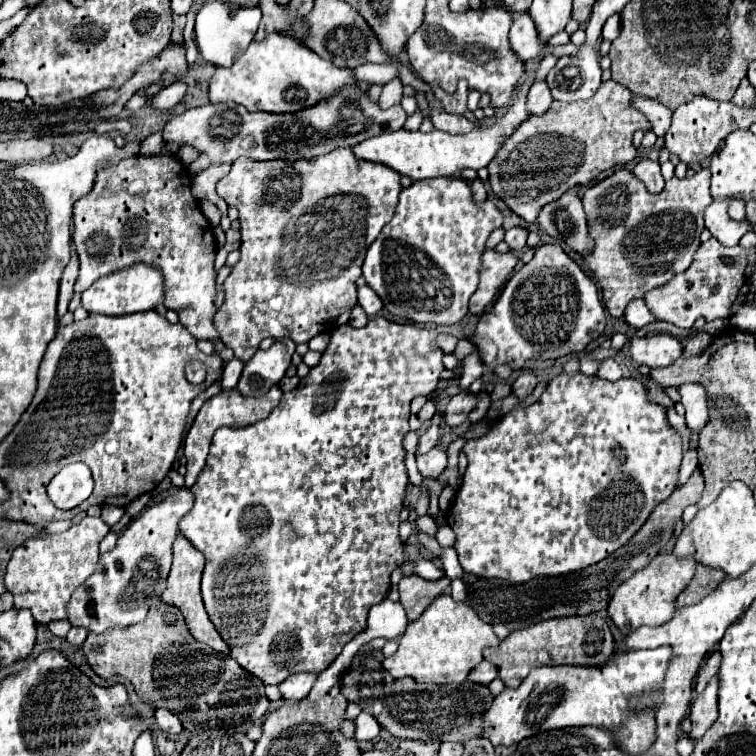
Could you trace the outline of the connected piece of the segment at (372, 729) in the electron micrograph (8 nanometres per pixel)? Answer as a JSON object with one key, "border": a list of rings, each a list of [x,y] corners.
{"border":[[[361,713],[355,719],[355,739],[357,741],[371,741],[379,735],[379,731],[381,731],[381,725],[369,713]]]}

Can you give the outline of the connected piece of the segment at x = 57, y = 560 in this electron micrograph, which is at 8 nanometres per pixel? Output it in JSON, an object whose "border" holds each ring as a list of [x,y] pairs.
{"border":[[[85,517],[65,533],[53,537],[35,537],[21,543],[7,565],[5,587],[15,597],[17,609],[29,609],[37,623],[51,623],[67,617],[67,603],[73,591],[97,569],[99,543],[109,533],[101,517]]]}

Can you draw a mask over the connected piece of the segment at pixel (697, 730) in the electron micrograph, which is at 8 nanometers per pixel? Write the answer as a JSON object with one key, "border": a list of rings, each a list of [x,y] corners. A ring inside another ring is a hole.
{"border":[[[713,675],[713,679],[707,683],[705,691],[695,697],[689,709],[689,717],[693,721],[693,729],[689,733],[691,739],[699,741],[701,735],[715,723],[717,719],[717,689],[719,689],[719,677]]]}

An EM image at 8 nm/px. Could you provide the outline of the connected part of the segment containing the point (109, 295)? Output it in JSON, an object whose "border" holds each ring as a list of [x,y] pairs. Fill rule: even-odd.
{"border":[[[133,263],[131,267],[99,277],[87,291],[83,291],[81,301],[89,313],[101,315],[129,315],[137,311],[149,311],[159,303],[163,303],[163,275],[159,273],[159,267],[151,263]]]}

